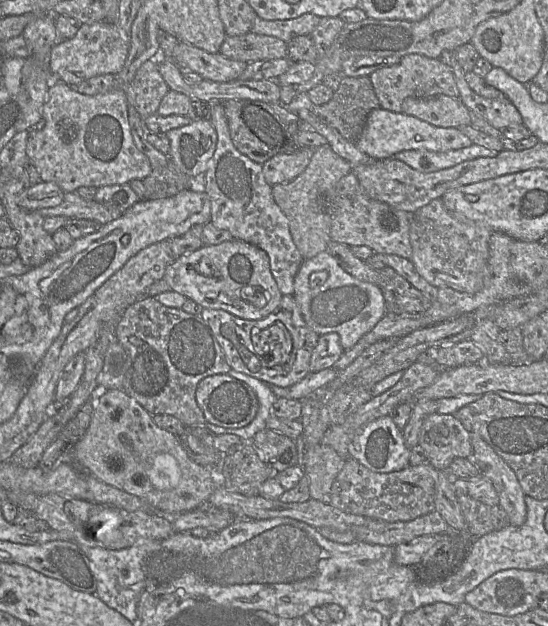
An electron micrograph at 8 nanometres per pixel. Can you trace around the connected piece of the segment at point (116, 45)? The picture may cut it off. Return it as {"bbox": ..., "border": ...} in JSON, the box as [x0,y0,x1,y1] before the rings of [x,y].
{"bbox":[50,21,129,87],"border":[[[112,21],[82,24],[76,35],[59,40],[50,50],[50,71],[54,80],[72,87],[89,78],[105,74],[118,74],[124,67],[129,53],[129,41]]]}

